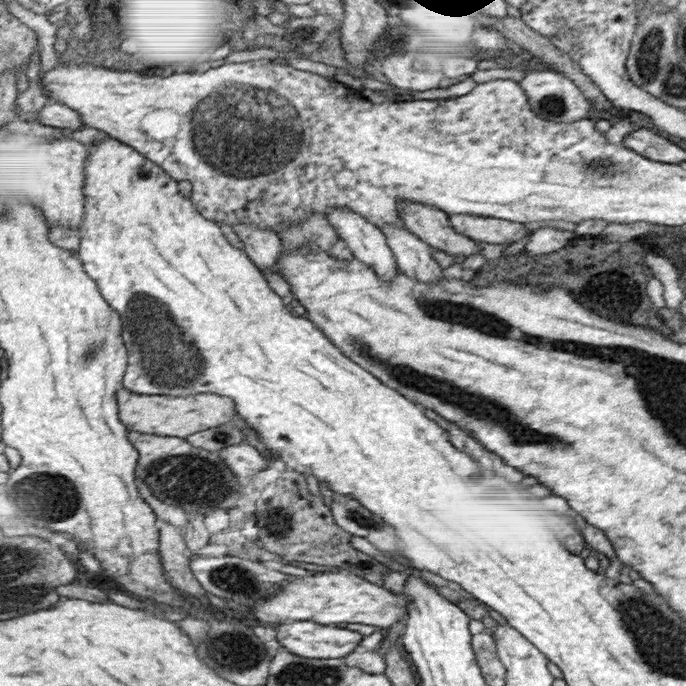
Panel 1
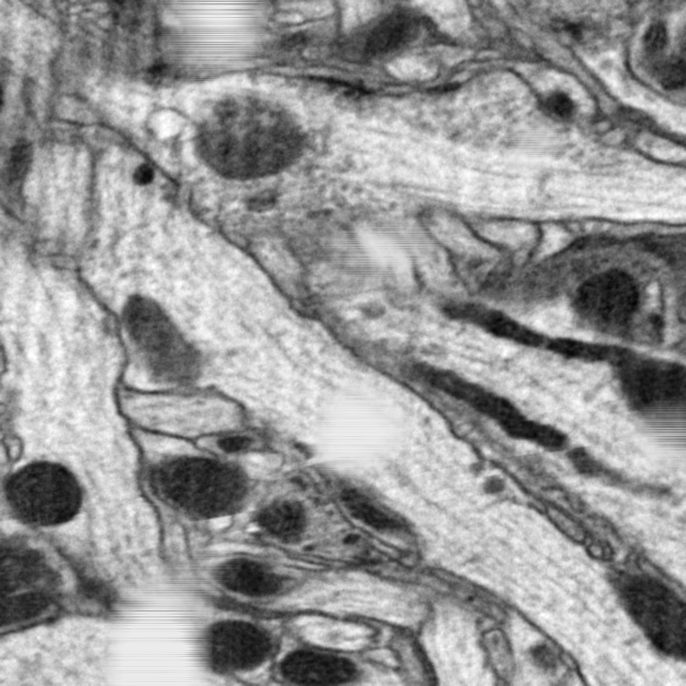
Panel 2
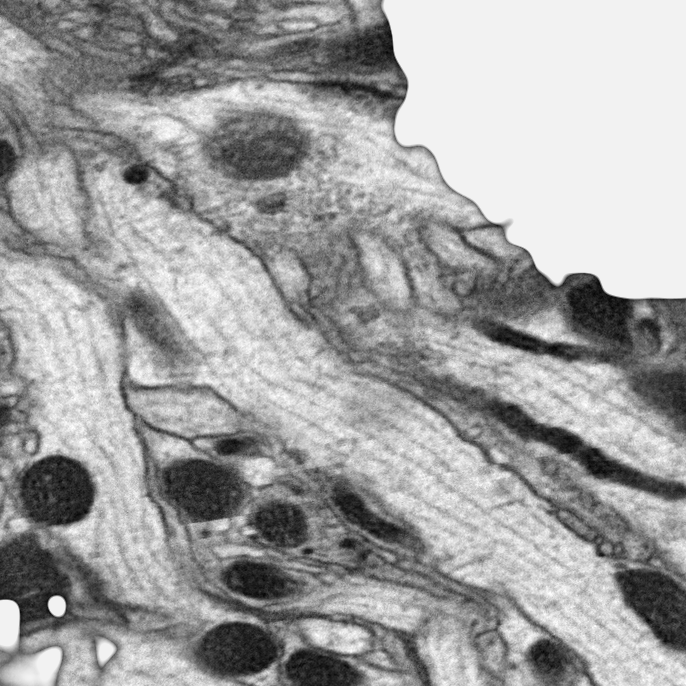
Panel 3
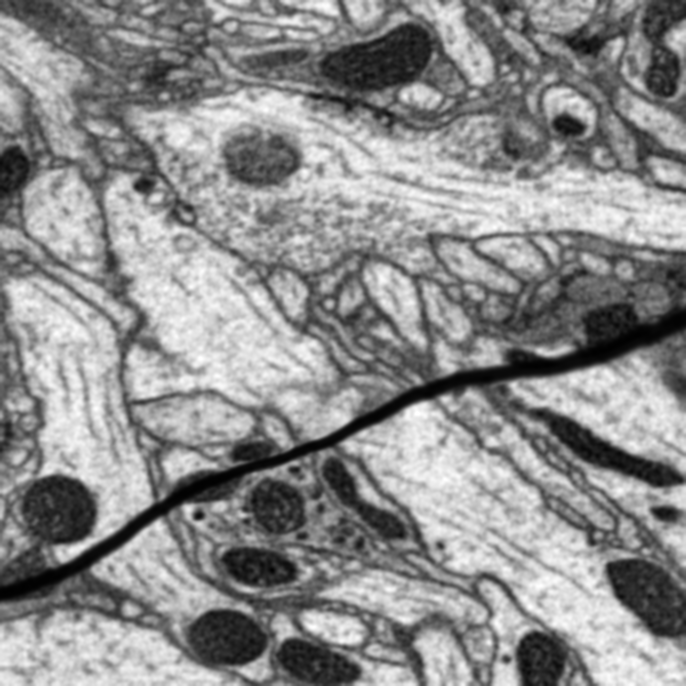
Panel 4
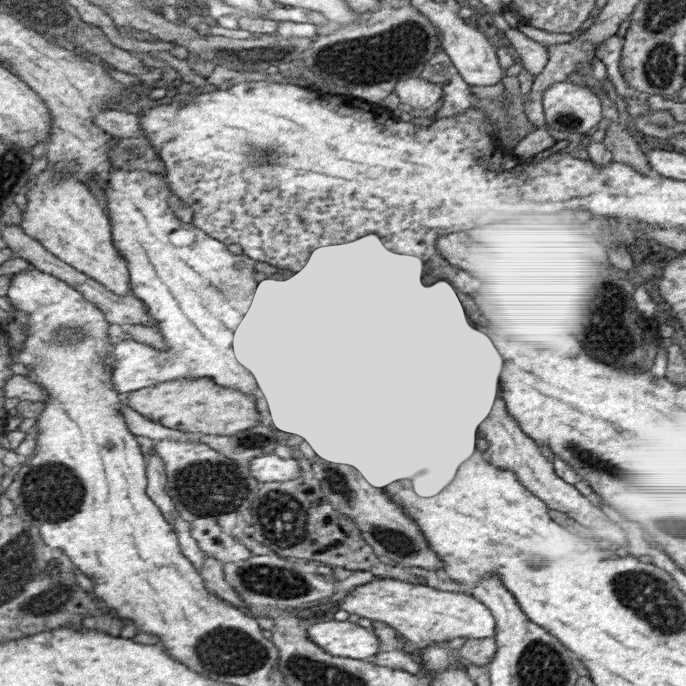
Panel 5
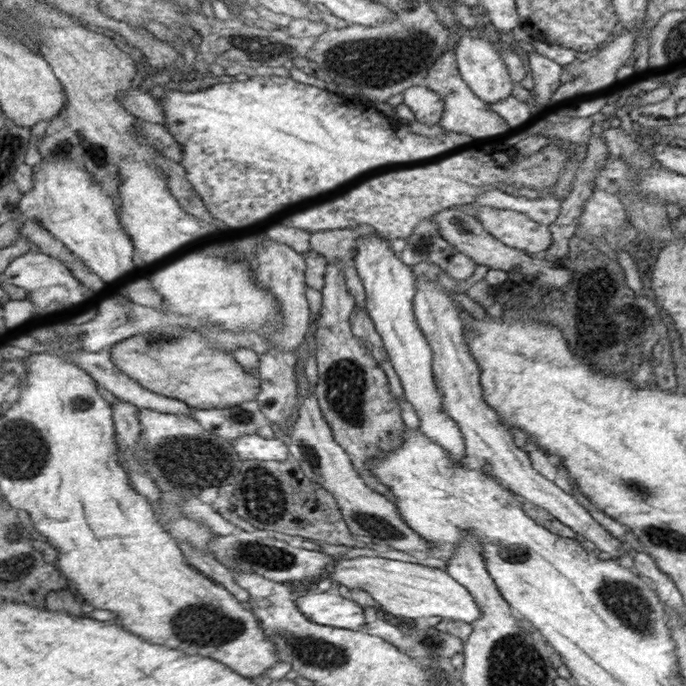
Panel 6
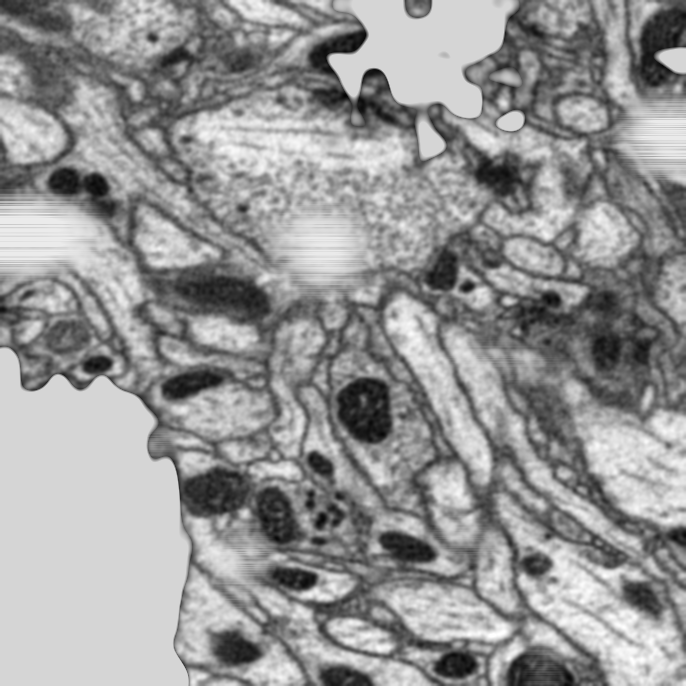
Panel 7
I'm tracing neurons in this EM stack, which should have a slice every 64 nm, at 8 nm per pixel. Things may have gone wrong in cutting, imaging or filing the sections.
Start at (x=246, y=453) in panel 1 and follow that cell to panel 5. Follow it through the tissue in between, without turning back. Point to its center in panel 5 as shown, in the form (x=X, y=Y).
(x=270, y=468)

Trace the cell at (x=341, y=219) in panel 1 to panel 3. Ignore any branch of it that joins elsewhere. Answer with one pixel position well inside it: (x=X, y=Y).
(x=390, y=279)

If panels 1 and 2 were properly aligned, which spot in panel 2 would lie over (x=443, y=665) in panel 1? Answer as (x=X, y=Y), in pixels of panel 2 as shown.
(x=458, y=664)

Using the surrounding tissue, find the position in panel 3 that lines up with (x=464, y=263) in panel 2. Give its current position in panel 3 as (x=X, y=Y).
(x=451, y=268)

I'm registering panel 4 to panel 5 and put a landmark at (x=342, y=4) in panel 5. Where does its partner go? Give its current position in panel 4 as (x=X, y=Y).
(x=344, y=10)

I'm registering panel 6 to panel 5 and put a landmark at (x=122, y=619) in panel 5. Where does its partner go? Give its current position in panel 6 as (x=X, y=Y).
(x=86, y=591)

